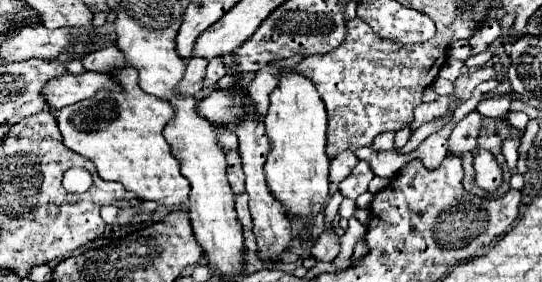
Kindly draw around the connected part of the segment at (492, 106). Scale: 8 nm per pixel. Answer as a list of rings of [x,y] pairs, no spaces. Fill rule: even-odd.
[[[511,93],[509,97],[503,97],[503,99],[483,99],[479,105],[477,105],[477,111],[485,117],[501,117],[505,113],[509,113],[509,105],[511,101],[515,99],[521,99],[521,95],[517,93]]]

